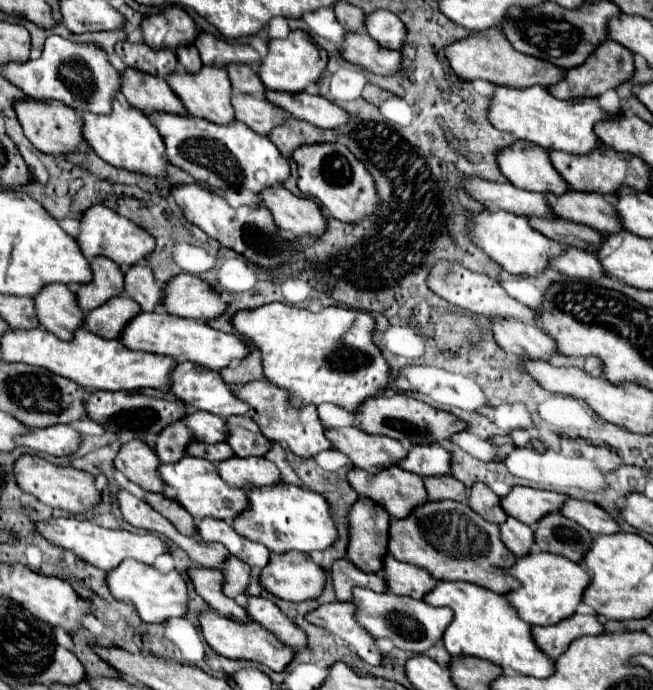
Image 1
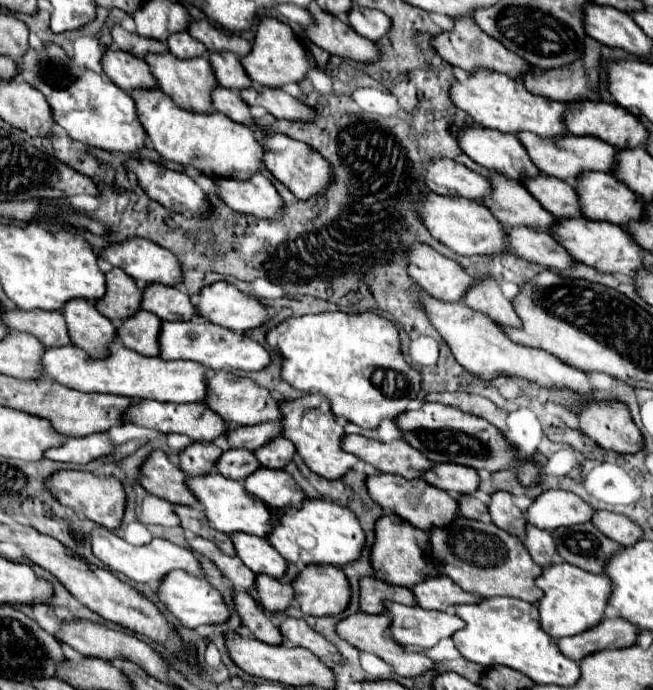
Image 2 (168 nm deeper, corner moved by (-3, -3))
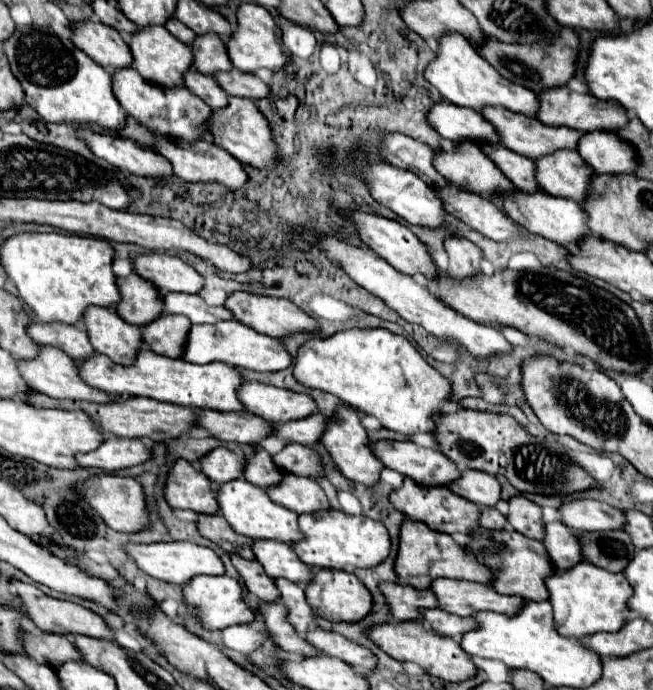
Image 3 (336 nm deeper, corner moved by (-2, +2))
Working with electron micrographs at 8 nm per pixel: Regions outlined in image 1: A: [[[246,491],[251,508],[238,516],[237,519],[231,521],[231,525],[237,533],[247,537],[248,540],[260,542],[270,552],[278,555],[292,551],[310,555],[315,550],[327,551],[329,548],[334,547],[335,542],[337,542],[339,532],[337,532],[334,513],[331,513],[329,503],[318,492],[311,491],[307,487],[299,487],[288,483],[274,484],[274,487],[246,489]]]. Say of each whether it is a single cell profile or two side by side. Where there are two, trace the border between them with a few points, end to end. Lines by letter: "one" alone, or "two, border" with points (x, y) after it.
A: one

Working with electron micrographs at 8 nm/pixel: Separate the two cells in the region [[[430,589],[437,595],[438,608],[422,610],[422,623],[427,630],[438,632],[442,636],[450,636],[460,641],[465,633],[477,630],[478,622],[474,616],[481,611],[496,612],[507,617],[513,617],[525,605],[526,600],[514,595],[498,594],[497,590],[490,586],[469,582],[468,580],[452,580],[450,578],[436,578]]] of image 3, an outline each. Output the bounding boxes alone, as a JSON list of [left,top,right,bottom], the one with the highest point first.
[[430,578,526,617],[421,607,478,641]]

